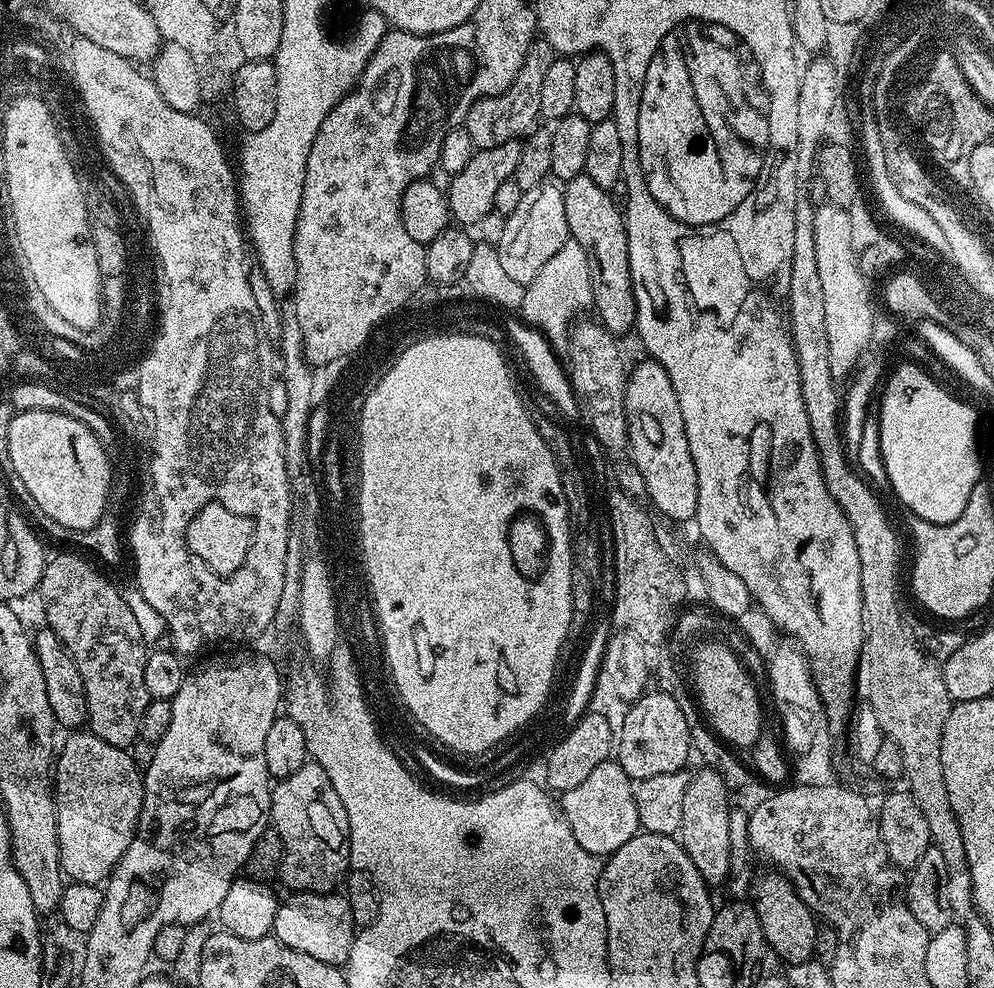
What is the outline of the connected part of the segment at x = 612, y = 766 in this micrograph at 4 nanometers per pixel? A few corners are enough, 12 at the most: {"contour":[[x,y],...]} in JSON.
{"contour":[[612,758],[558,807],[578,846],[611,856],[641,831],[634,781]]}

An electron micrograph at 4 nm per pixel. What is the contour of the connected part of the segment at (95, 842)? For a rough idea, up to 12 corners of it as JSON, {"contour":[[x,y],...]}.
{"contour":[[76,730],[54,760],[60,870],[99,885],[126,854],[144,781]]}

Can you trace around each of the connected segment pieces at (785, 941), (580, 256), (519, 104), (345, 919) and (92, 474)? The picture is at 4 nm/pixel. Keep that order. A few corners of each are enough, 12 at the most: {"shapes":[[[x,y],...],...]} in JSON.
{"shapes":[[[776,870],[750,888],[766,942],[785,965],[809,963],[817,917]],[[569,238],[518,312],[564,346],[591,308],[590,262]],[[533,40],[518,78],[481,96],[462,126],[478,150],[523,137],[541,119],[553,59]],[[297,892],[271,935],[347,965],[357,927],[347,895]],[[17,412],[10,468],[74,533],[105,516],[109,449],[82,422]]]}

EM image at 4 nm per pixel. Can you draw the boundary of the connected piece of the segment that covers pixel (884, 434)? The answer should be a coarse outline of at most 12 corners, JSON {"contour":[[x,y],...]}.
{"contour":[[920,376],[879,401],[888,483],[949,524],[977,481],[974,424]]}

